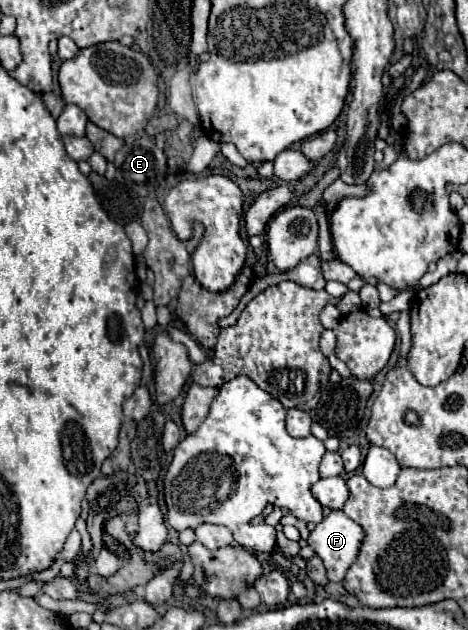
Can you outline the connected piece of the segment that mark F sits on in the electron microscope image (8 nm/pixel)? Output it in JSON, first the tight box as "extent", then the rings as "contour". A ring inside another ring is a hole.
{"extent":[308,510,364,582],"contour":[[[332,510],[310,532],[308,546],[322,558],[330,582],[342,582],[350,564],[358,558],[364,538],[364,528],[358,522],[342,510]]]}

